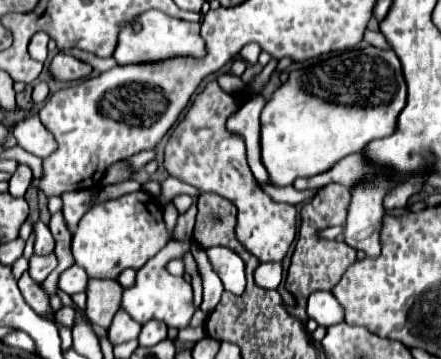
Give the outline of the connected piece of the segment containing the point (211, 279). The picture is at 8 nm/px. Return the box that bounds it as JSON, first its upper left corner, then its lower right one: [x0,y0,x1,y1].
[192,241,224,315]

